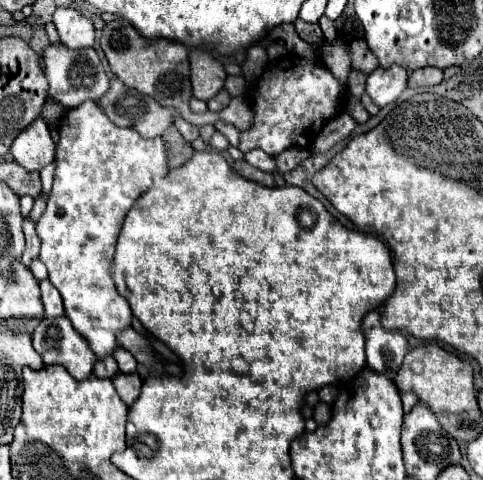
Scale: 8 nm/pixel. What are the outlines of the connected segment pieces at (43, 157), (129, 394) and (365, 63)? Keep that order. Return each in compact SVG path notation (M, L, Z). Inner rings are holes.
M42 118L24 128L10 146L14 160L26 170L42 170L54 160L54 142Z
M118 372L112 382L114 382L114 388L126 406L136 402L136 396L140 394L140 388L142 388L142 378L136 372L132 372L132 374Z
M355 38L350 44L350 58L352 58L352 68L356 70L362 70L364 74L370 74L376 66L378 66L378 60L376 56L370 52L366 40L363 38Z

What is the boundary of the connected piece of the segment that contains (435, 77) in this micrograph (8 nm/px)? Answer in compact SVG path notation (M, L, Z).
M426 66L426 68L418 68L410 74L408 78L408 86L410 88L422 88L422 86L436 86L442 82L442 70L440 68L432 68L432 66Z

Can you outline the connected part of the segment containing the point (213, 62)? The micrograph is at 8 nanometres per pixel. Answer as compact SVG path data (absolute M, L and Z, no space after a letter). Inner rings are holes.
M200 48L190 50L190 62L192 62L192 94L198 100L206 102L224 88L226 72L216 58L212 58L208 52Z

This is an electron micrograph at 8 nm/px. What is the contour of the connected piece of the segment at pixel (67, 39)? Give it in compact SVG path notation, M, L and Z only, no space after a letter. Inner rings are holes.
M56 8L54 26L60 40L68 48L90 48L94 46L94 24L74 8Z

